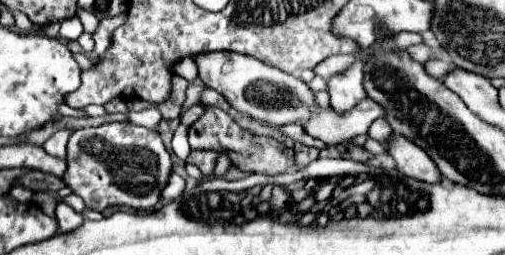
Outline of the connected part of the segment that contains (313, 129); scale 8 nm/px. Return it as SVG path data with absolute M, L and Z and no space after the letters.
M366 97L352 111L344 111L344 113L336 113L332 107L328 109L318 107L318 111L308 119L300 121L300 125L308 135L328 145L336 145L366 133L370 123L382 115L384 115L382 107Z

